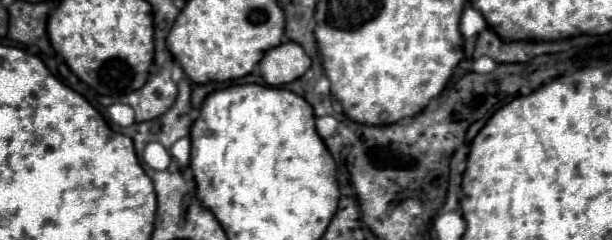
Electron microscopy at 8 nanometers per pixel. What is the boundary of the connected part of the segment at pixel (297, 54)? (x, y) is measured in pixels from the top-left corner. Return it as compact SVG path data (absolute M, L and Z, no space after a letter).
M294 41L282 43L266 51L266 55L260 61L260 73L264 81L272 87L290 83L302 77L308 69L310 69L310 57Z

